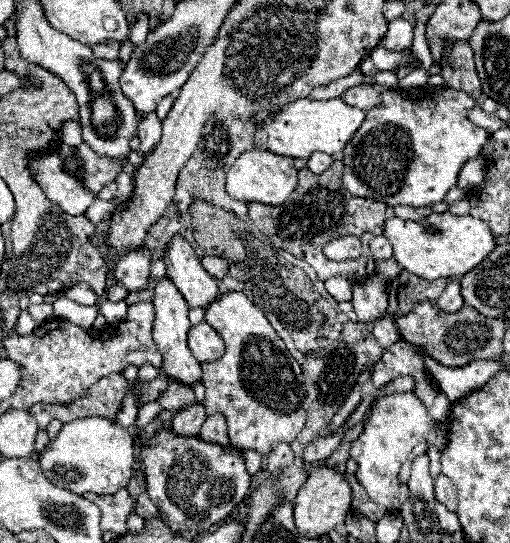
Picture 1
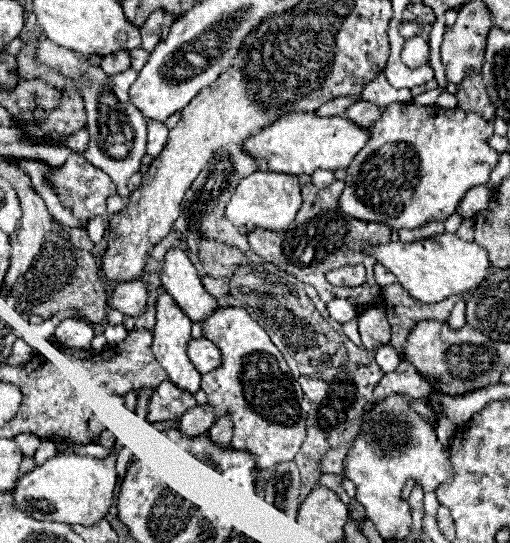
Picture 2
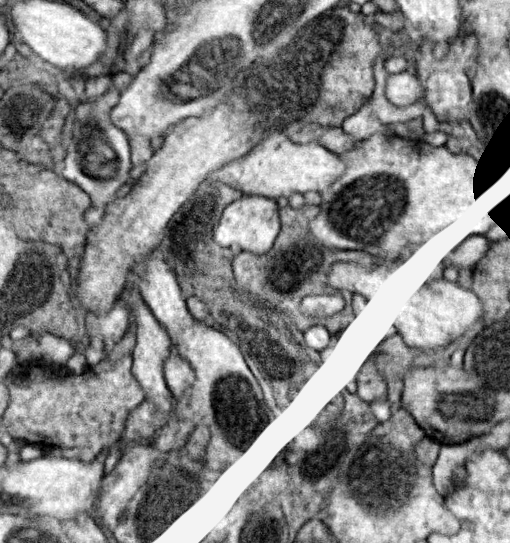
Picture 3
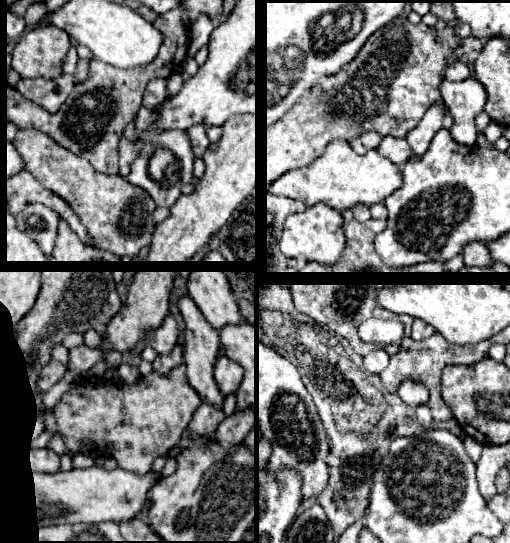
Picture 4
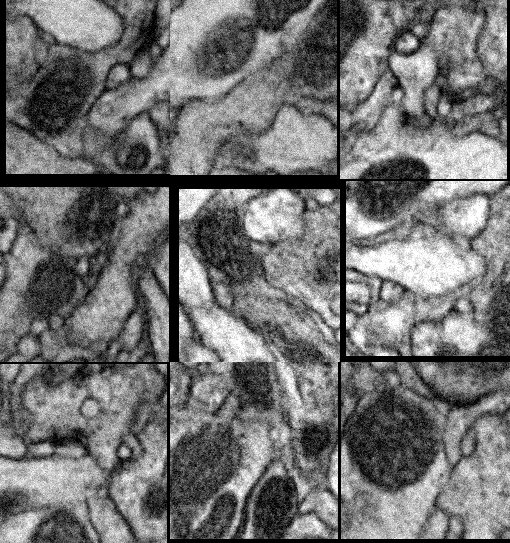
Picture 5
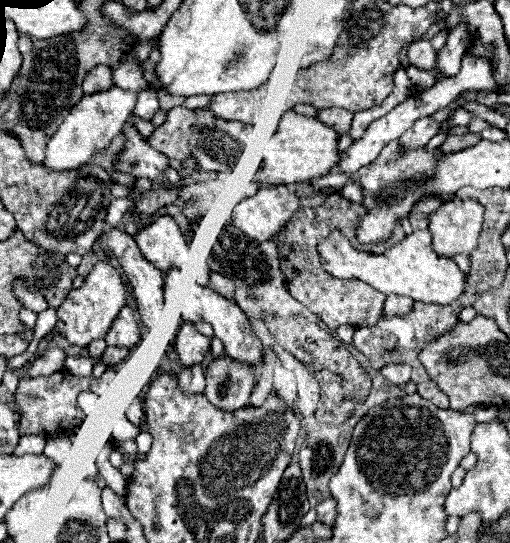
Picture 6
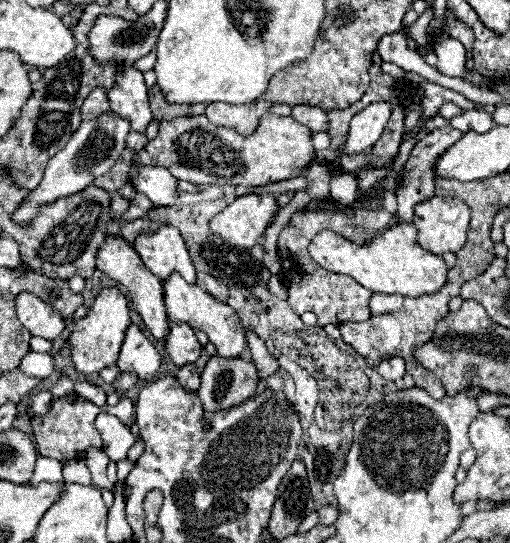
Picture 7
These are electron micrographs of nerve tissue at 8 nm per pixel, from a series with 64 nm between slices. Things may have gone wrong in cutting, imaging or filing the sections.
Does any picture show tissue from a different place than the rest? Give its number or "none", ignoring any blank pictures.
none

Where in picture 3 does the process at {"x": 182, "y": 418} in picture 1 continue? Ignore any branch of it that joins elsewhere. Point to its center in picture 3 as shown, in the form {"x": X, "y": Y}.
{"x": 176, "y": 435}

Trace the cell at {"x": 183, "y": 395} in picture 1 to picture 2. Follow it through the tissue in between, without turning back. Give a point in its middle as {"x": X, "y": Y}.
{"x": 168, "y": 403}

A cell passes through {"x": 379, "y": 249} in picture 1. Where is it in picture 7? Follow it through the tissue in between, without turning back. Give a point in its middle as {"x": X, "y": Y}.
{"x": 379, "y": 305}

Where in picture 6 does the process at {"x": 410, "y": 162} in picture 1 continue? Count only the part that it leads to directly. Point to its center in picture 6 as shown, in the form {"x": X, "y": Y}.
{"x": 395, "y": 182}

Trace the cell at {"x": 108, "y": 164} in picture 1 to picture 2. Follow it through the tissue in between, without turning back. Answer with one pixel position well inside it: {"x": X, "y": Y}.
{"x": 83, "y": 189}

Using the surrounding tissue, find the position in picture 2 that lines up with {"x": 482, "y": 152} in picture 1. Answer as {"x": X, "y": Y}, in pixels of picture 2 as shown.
{"x": 488, "y": 177}

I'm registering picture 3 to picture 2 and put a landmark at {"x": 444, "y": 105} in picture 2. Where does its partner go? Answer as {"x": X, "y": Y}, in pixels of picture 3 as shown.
{"x": 430, "y": 143}

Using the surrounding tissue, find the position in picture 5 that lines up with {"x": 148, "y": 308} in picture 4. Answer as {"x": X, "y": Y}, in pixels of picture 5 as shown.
{"x": 115, "y": 297}

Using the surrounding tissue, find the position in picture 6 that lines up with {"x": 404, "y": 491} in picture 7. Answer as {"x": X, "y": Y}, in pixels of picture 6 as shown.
{"x": 400, "y": 493}

